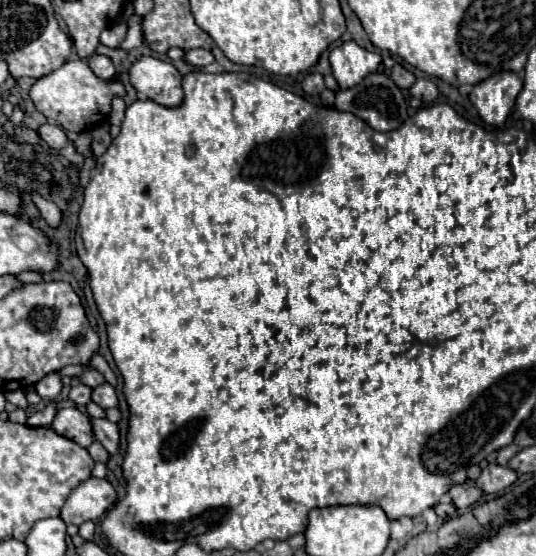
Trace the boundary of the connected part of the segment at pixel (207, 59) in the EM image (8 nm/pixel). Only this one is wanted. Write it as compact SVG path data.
M190 49L184 53L184 61L194 67L206 67L206 65L214 63L214 55L206 49Z

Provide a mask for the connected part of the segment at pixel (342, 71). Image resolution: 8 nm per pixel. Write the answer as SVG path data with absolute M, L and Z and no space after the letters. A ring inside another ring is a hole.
M346 41L330 51L332 75L336 77L340 89L350 89L358 85L366 75L374 73L380 63L382 57L378 53L370 53L354 41Z

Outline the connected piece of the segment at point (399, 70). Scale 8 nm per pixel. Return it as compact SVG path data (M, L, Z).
M394 65L394 67L392 67L390 79L392 79L400 89L408 89L408 87L416 81L416 77L414 77L410 71L406 71L402 65Z

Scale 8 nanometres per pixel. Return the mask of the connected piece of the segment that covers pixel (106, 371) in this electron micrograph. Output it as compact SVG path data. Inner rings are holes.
M94 353L94 355L92 355L90 365L92 365L96 371L100 371L100 373L106 377L106 381L110 381L112 385L116 385L116 375L114 375L114 371L110 369L110 365L106 363L106 359L104 359L100 353Z

